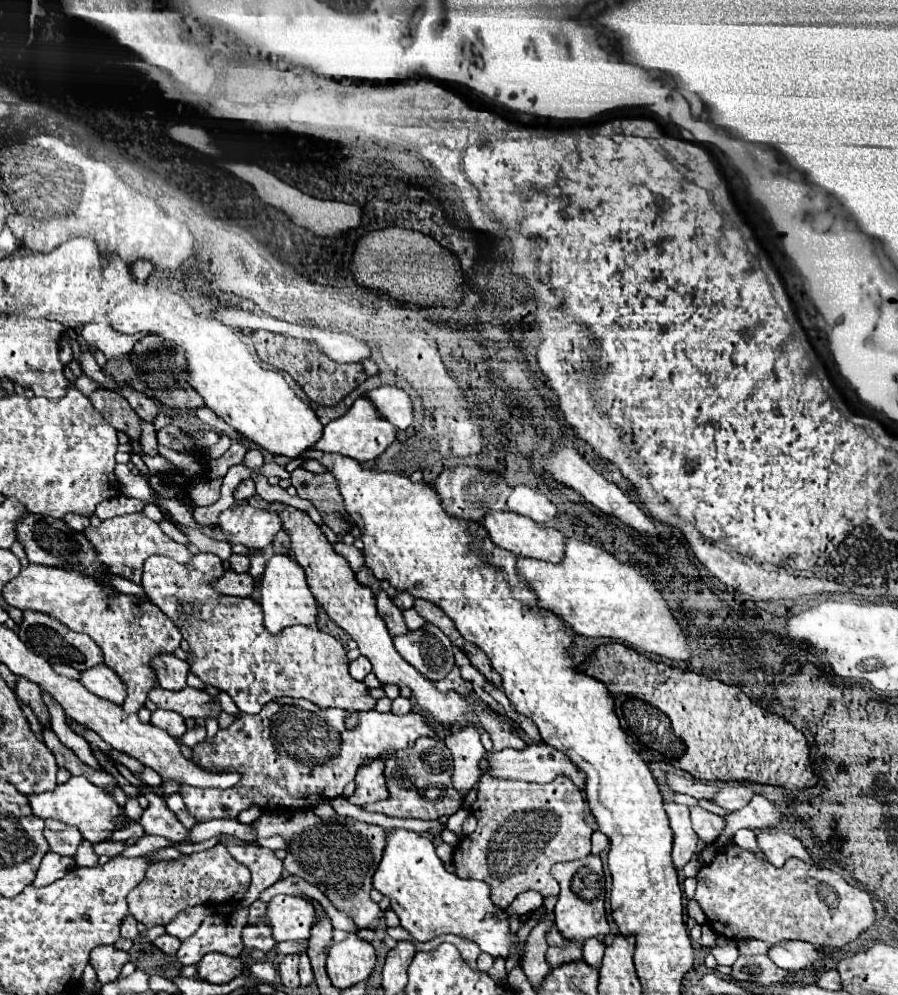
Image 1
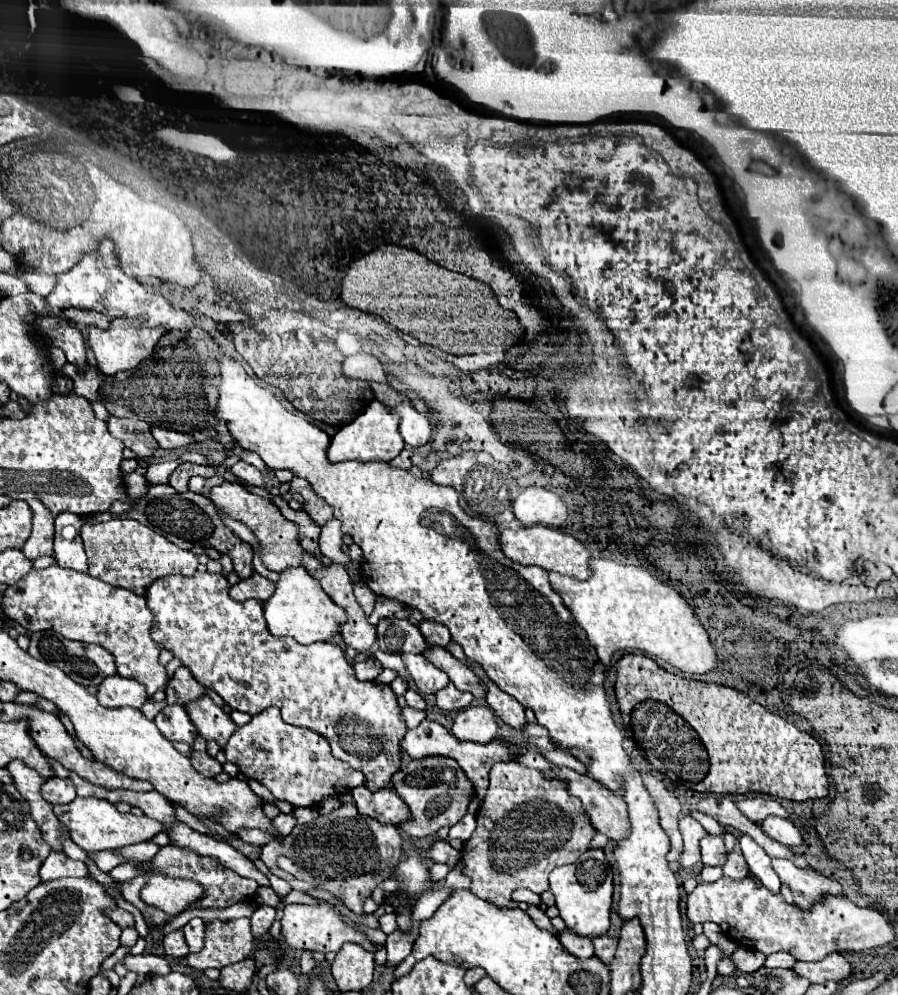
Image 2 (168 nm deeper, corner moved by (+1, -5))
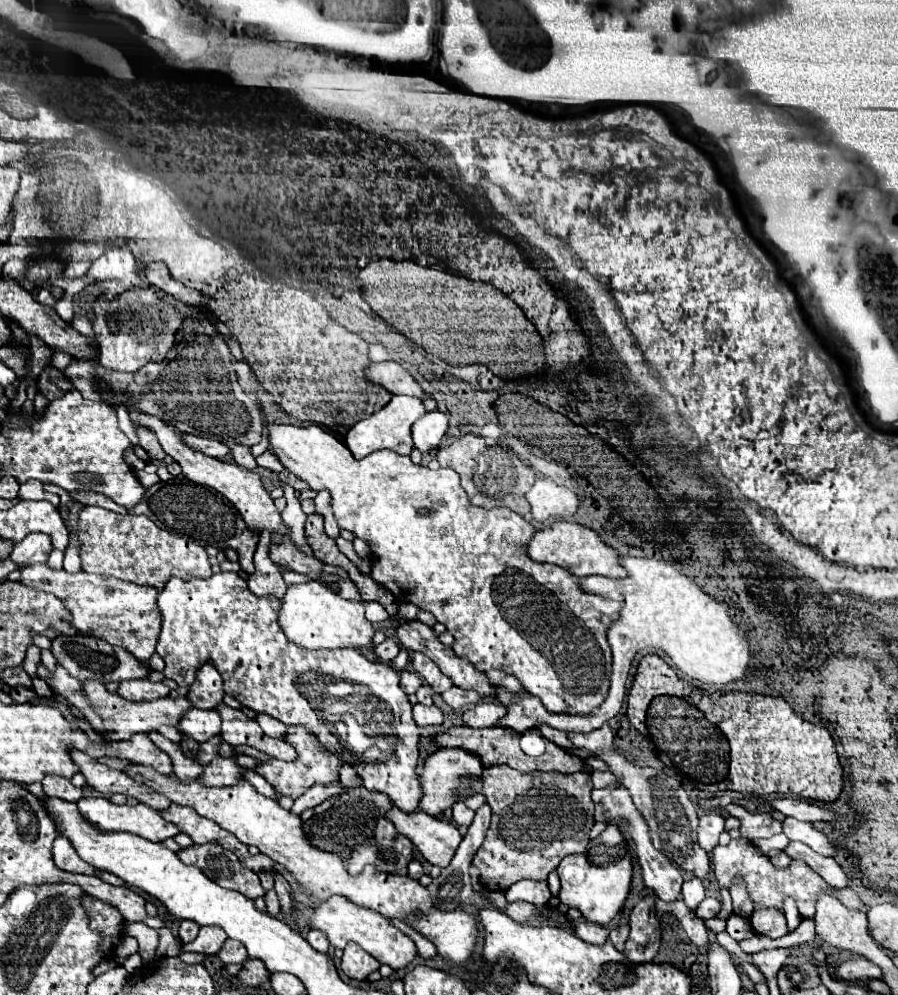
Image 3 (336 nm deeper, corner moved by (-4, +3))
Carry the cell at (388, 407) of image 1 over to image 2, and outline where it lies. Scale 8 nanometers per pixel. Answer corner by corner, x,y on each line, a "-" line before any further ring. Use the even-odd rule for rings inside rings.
401,402
393,408
393,412
401,414
401,424
399,424
399,432
405,440
407,446
421,446
431,442
431,434
433,434
433,426
429,422
429,418
421,412
417,412
411,402

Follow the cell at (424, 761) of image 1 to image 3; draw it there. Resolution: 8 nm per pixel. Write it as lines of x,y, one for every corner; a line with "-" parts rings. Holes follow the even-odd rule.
440,748
428,754
422,772
418,774
418,782
424,790
424,796
420,800
420,810
426,814
438,818
446,810
454,806
454,802
464,802
472,794
482,792
482,762
474,758
474,754
466,754
464,750
450,750
450,748

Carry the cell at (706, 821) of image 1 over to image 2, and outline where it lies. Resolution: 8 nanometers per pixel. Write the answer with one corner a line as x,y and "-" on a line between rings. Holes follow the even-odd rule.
707,834
701,840
701,856
703,864
707,866
723,866
727,862
727,850
723,846
723,838

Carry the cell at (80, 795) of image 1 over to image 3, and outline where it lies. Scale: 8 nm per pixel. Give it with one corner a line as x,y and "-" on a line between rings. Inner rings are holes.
80,798
78,810
84,820
102,832
132,832
150,842
160,842
180,832
144,804
116,806
108,798

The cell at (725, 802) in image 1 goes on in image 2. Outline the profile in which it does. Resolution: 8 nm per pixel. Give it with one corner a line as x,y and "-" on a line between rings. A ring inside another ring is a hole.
747,796
737,802
737,808
753,822
761,822
767,816
789,818
789,812
777,800
771,800
769,796

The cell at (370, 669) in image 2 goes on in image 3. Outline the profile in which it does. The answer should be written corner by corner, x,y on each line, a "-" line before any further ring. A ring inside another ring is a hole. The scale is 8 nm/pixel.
386,638
380,646
374,648
374,654
380,658
380,662
390,662
398,652
400,652
400,646
392,638

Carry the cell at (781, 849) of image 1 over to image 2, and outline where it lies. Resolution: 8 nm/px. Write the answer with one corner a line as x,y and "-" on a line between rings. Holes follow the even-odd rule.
775,858
773,870
781,878
781,882
789,884
795,896
795,902
803,910
811,910
811,906
817,904
823,896
839,896
839,894
843,896
843,888
839,882
825,878
823,874
815,870
801,870
785,858

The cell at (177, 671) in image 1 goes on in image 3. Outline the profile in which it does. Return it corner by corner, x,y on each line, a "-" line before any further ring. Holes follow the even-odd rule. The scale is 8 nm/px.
204,664
202,668
198,668
196,680
190,684
188,694
186,694
190,704
194,708
212,710
222,702
222,696
224,696
222,678
216,672
216,668
210,664

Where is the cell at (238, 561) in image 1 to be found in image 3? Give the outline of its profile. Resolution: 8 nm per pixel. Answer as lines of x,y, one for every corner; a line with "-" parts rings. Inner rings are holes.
170,480
170,482
158,482
146,490
146,498
138,502
138,506
128,510
130,514
144,514
154,524
162,526
164,530
170,530
174,534
182,534
188,538
194,538
194,542
202,546
216,546
218,550
232,548
238,552
238,564
244,572
254,572
252,556
256,552
258,534
246,528
244,520
240,518
238,510
216,490
192,484
188,480

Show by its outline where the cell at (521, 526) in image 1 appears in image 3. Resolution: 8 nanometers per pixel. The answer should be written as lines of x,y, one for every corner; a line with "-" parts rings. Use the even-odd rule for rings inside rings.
564,520
552,522
552,526
538,530
532,536
532,540
526,544
526,554
536,562
550,562
562,566
574,576
590,576
590,574
600,574
608,578
626,576
626,570
618,564
618,554
610,546
606,546
594,530

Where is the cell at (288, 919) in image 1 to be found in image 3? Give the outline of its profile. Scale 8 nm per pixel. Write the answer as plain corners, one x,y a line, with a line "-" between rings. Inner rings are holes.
334,896
334,898
328,898
326,902
320,902
318,906
314,906
308,926
312,930
324,932
328,942
334,948
344,948
350,940
358,942
368,954
372,954
382,964
392,966
394,970
404,968
416,956
414,942
402,930
392,926
390,920
386,920
382,914
378,914
374,910
368,910
368,908
360,908
360,906
352,904
350,900
346,900
344,896

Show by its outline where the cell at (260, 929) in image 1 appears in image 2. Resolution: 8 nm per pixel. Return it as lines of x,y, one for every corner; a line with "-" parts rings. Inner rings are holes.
259,906
251,916
251,932
253,932
253,936
261,938
263,934
267,934
273,920
275,920
275,908

